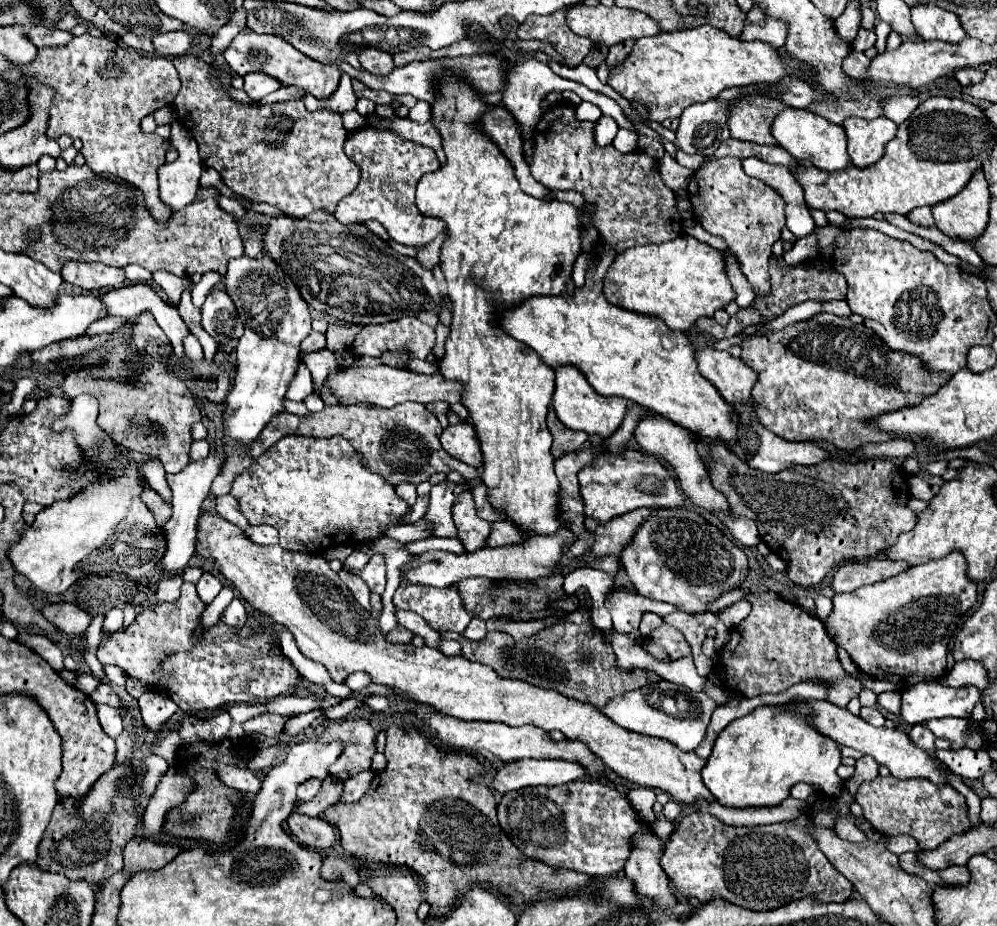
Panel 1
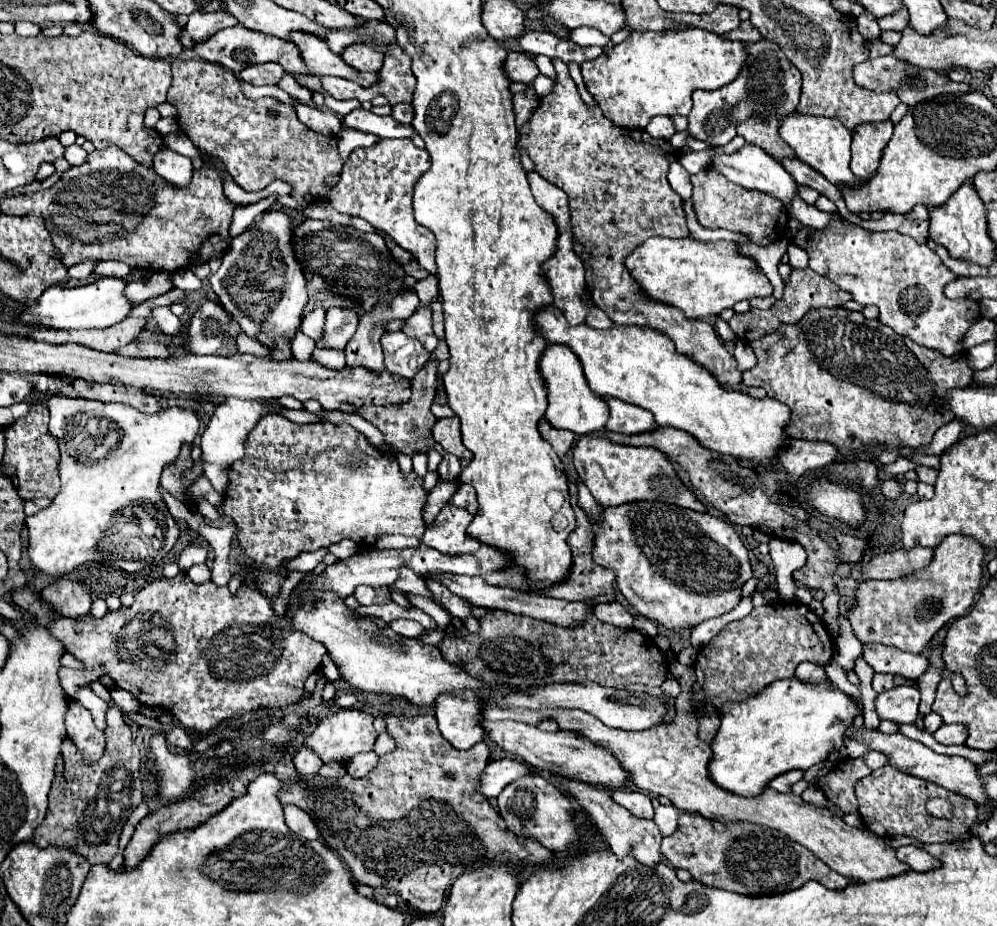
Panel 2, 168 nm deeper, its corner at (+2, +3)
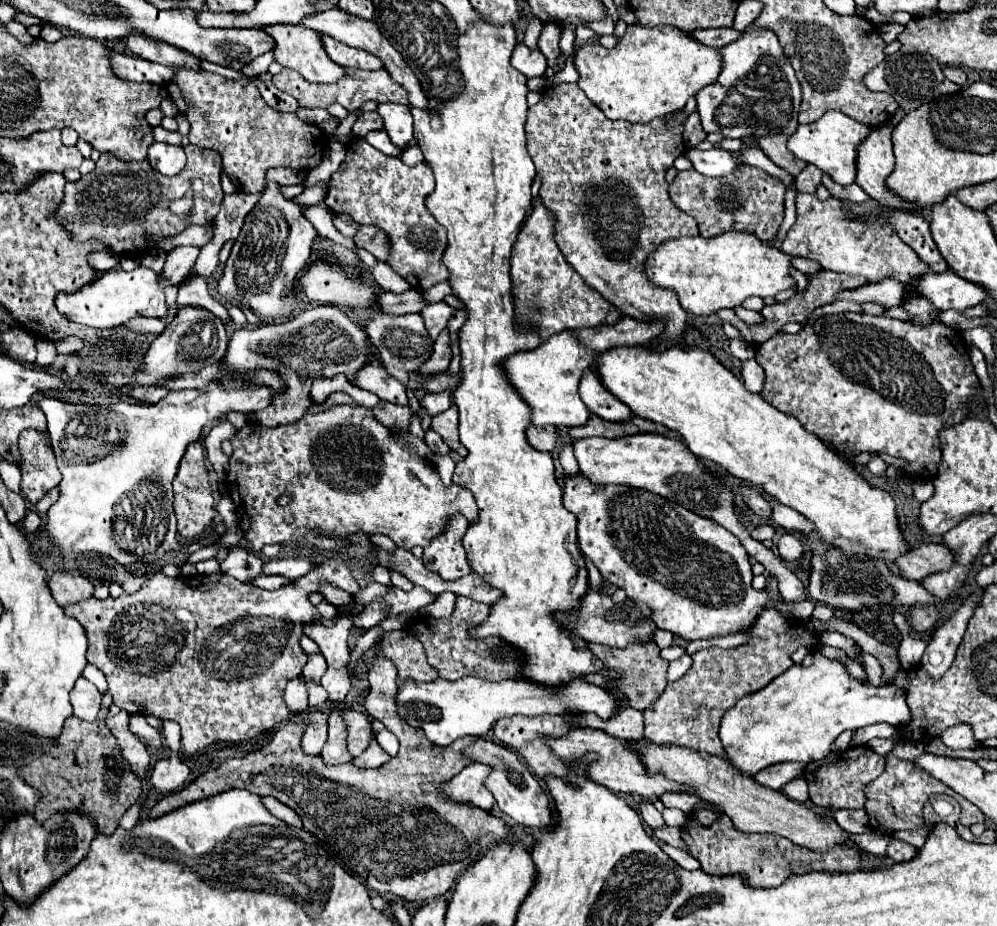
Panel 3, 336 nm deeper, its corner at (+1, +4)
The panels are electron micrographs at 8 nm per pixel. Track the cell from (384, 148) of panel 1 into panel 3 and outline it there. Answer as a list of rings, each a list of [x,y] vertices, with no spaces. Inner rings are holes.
[[[354,137],[348,145],[346,161],[332,175],[324,203],[334,213],[350,213],[360,225],[376,225],[390,237],[390,265],[412,287],[414,277],[422,291],[448,279],[448,269],[440,257],[446,249],[446,231],[426,213],[424,199],[434,189],[434,175],[426,161],[408,167],[398,157],[388,157]]]

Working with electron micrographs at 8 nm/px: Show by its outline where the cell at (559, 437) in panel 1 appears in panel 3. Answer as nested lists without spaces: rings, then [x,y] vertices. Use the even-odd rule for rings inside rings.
[[[530,425],[526,429],[526,437],[528,437],[530,445],[538,451],[552,453],[558,449],[558,427],[554,427],[554,425],[546,425],[546,427]]]

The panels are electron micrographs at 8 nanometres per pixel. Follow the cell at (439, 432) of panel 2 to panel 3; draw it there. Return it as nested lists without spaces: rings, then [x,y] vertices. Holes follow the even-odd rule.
[[[454,403],[450,405],[448,411],[438,413],[438,415],[432,417],[432,429],[444,439],[444,443],[454,453],[458,453],[460,457],[466,457],[468,455],[466,447],[462,447],[462,443],[458,441],[458,409],[456,409]]]

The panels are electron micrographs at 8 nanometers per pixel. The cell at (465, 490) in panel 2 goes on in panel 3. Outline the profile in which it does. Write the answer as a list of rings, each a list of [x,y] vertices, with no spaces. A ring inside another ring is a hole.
[[[338,405],[318,415],[304,415],[296,423],[266,427],[256,421],[248,421],[232,439],[234,453],[230,457],[230,471],[226,475],[228,495],[236,505],[238,527],[244,533],[244,541],[252,551],[262,551],[272,543],[308,543],[316,549],[334,551],[350,547],[350,535],[364,533],[372,537],[376,533],[388,535],[398,547],[412,549],[414,545],[426,547],[436,537],[448,515],[464,513],[468,521],[476,519],[478,505],[474,495],[462,485],[446,487],[432,463],[404,451],[392,439],[390,431],[378,423],[366,407]],[[282,495],[290,495],[292,501],[286,507],[278,505]]]

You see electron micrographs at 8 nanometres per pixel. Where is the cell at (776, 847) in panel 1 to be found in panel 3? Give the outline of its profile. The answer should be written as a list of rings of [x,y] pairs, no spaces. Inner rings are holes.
[[[688,815],[686,823],[680,827],[680,835],[686,843],[686,851],[696,857],[702,865],[702,871],[710,875],[740,875],[744,877],[748,887],[778,887],[792,875],[802,875],[810,871],[824,873],[854,873],[860,869],[860,857],[854,849],[830,849],[826,853],[818,853],[792,841],[770,835],[770,833],[742,833],[734,829],[730,817],[720,815],[714,825],[700,825],[694,815]]]

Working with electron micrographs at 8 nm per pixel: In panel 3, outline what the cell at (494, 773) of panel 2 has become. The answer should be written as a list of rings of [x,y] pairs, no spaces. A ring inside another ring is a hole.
[[[472,763],[468,767],[464,767],[450,783],[436,787],[436,785],[424,785],[422,789],[426,791],[436,791],[442,789],[448,797],[452,797],[458,803],[472,803],[480,809],[490,811],[494,807],[494,795],[486,789],[484,781],[490,775],[490,765],[484,763]]]

